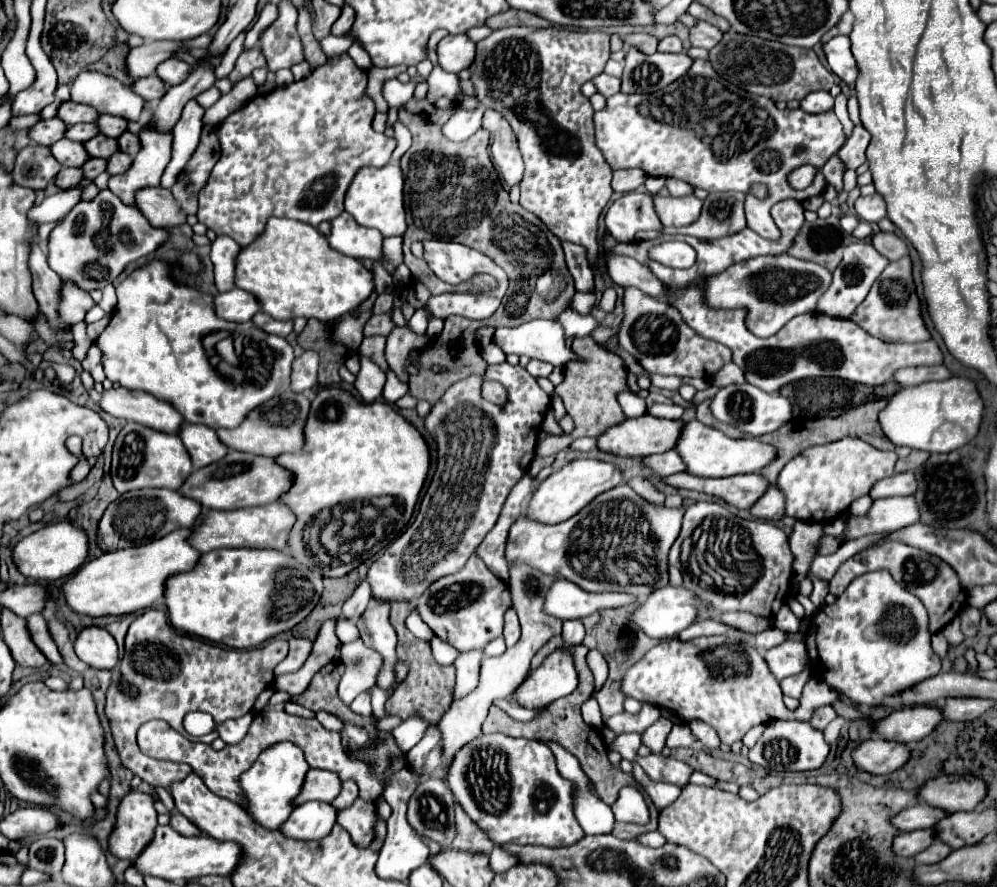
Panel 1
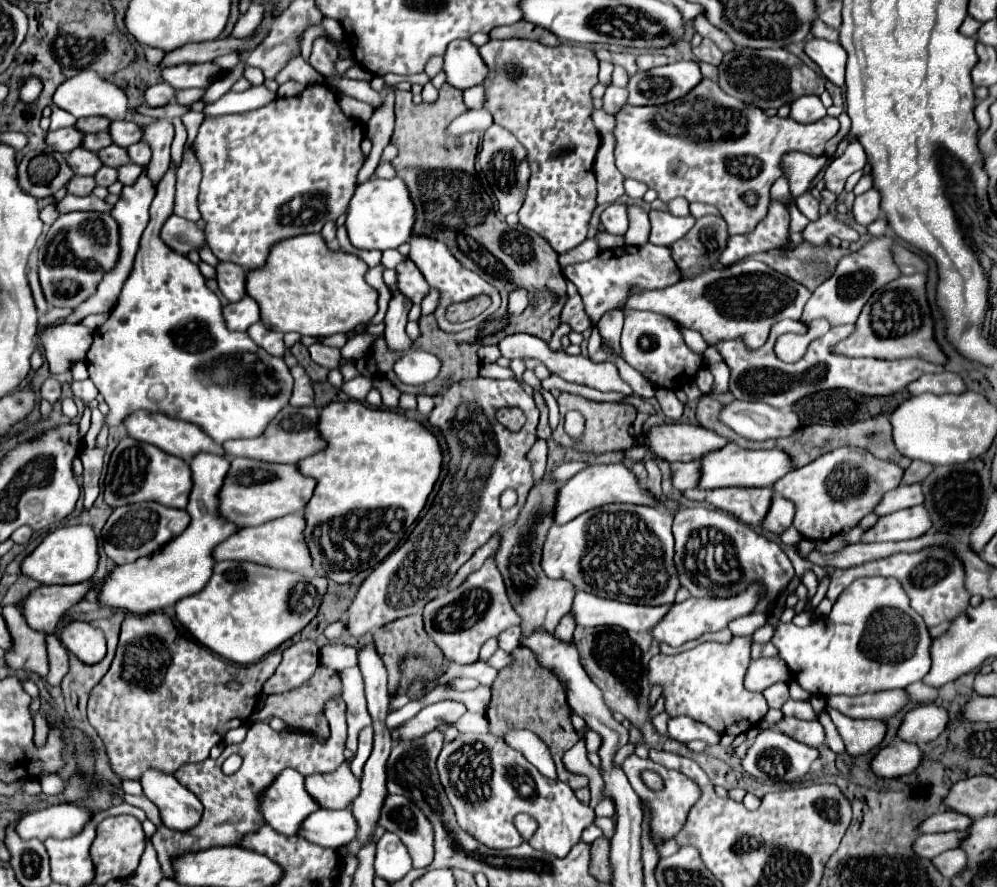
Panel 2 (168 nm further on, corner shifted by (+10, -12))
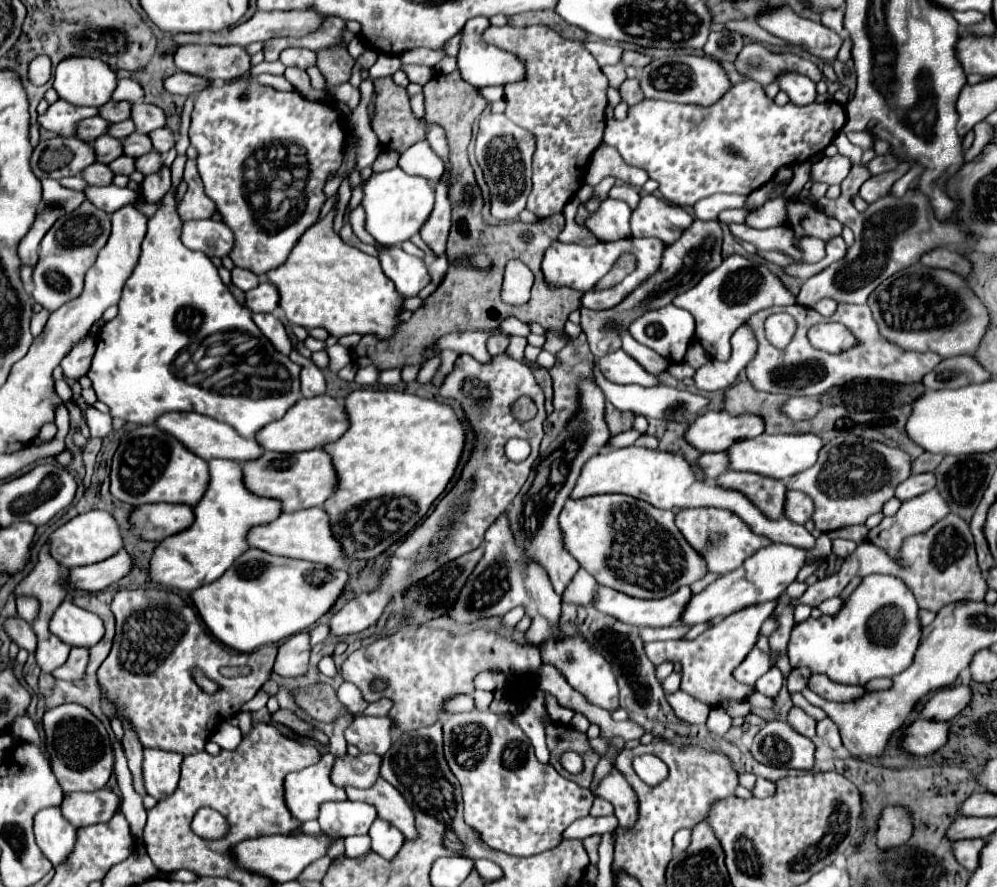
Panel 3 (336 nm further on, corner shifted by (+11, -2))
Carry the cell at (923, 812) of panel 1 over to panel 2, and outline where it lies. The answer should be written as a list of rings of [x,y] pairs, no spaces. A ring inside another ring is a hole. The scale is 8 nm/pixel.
[[[940,811],[936,815],[930,815],[918,825],[918,831],[924,833],[944,833],[944,831],[964,831],[972,819],[966,815],[960,815],[956,811]]]

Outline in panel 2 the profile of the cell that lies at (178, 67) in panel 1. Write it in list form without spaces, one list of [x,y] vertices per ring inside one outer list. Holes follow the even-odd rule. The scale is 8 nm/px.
[[[212,63],[180,65],[180,67],[162,69],[162,81],[172,85],[176,91],[190,89],[190,87],[208,87],[220,75],[222,75],[222,71]]]

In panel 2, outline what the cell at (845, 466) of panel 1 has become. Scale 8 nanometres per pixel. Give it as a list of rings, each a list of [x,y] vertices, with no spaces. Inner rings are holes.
[[[840,447],[804,467],[792,469],[772,485],[772,491],[796,505],[794,527],[802,537],[824,541],[838,535],[844,527],[856,527],[864,515],[872,513],[886,491],[900,485],[902,473],[892,461],[876,459],[868,451],[854,447]]]

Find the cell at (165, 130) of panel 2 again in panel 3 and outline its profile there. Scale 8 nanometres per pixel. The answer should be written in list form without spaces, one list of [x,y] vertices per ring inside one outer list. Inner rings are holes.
[[[163,167],[163,173],[147,175],[143,181],[143,197],[147,203],[159,203],[165,193],[171,189],[171,171]]]

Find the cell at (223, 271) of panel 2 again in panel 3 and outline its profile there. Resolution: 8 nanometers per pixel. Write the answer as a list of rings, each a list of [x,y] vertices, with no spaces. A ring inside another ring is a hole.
[[[235,267],[231,271],[231,277],[233,277],[233,285],[239,287],[241,291],[251,291],[259,285],[259,277],[255,277],[253,273],[247,273],[245,269],[239,269],[239,267]]]

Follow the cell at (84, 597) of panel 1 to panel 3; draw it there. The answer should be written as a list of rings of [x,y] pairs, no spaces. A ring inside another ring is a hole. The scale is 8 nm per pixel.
[[[209,461],[211,485],[203,501],[195,507],[195,523],[191,529],[161,541],[155,547],[149,577],[151,581],[181,591],[195,591],[219,579],[247,549],[247,533],[257,527],[275,521],[283,513],[283,505],[277,499],[253,495],[243,483],[243,465],[237,461]]]

